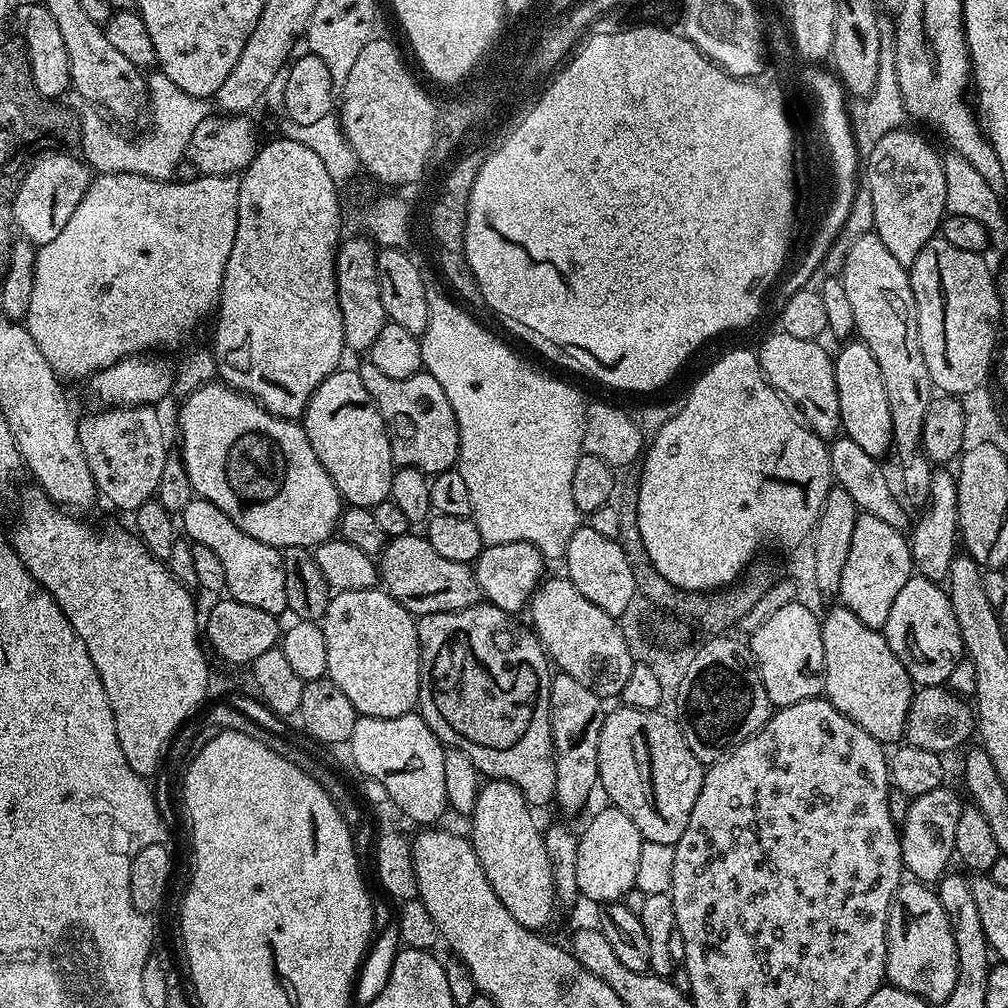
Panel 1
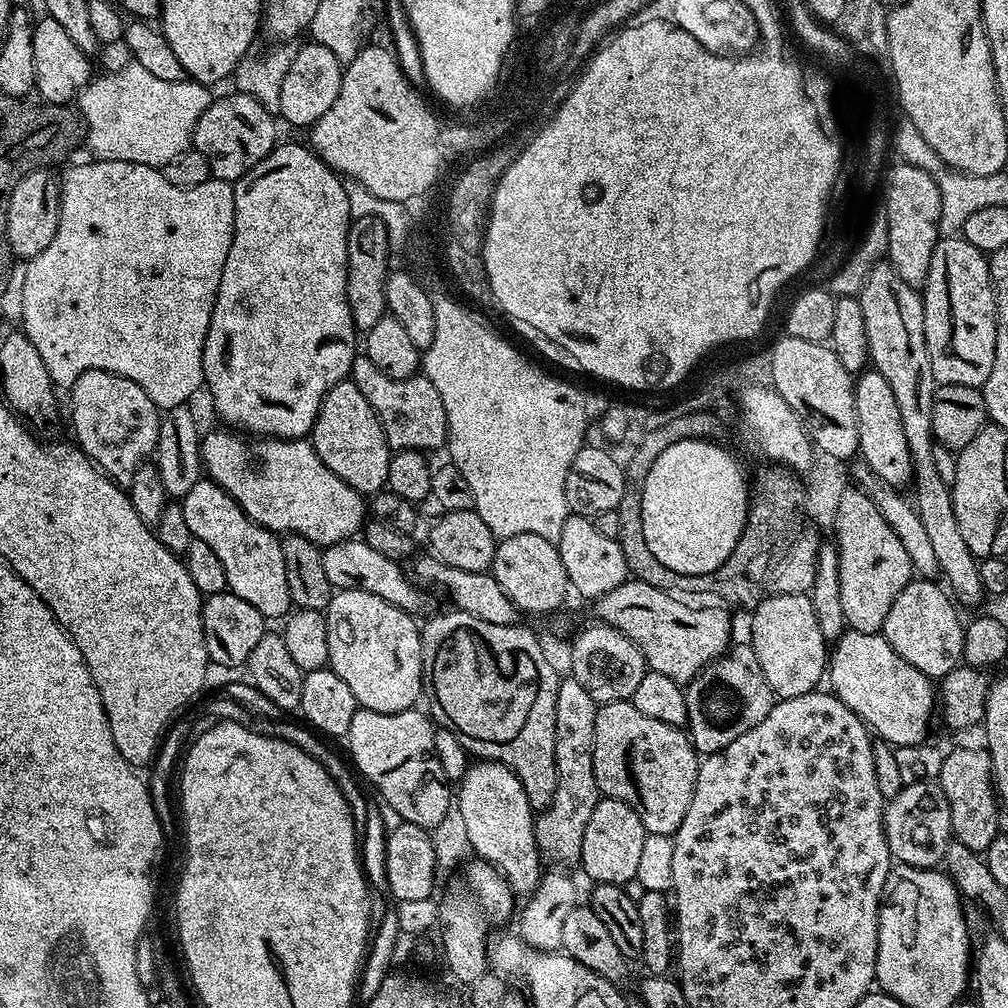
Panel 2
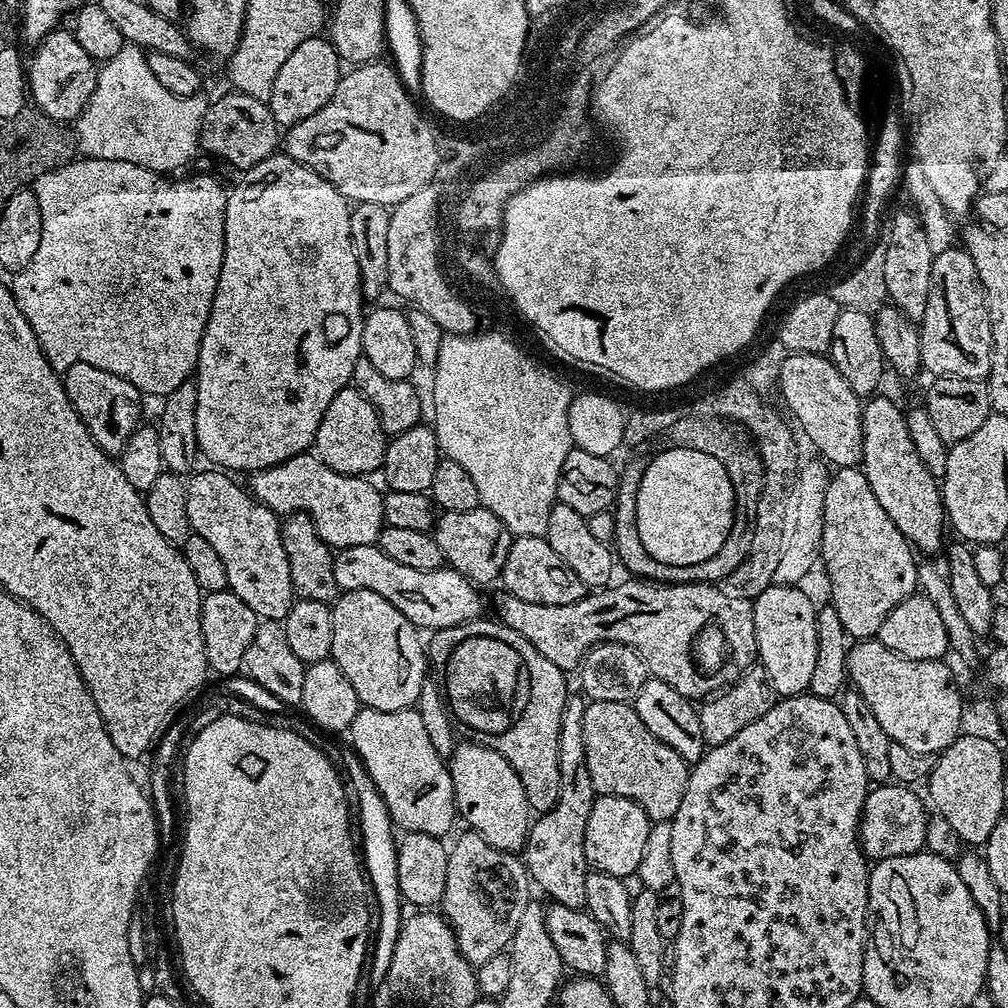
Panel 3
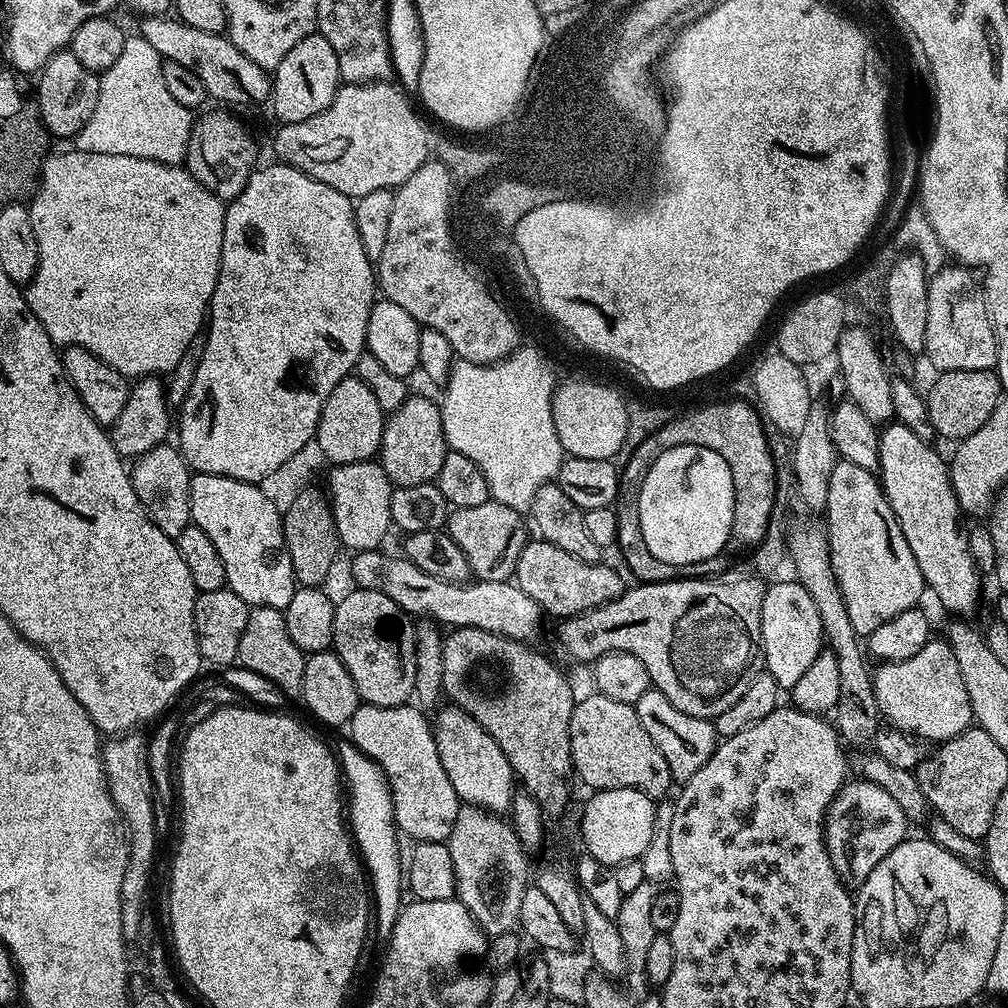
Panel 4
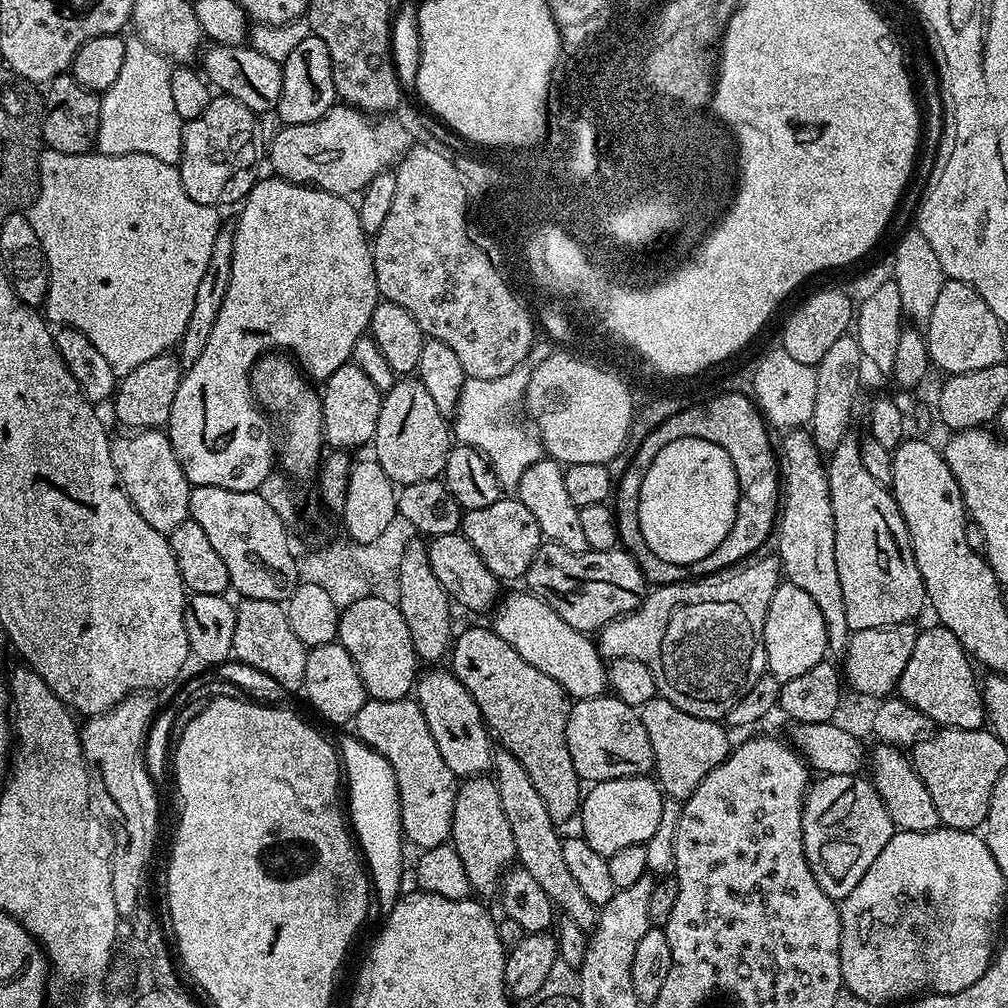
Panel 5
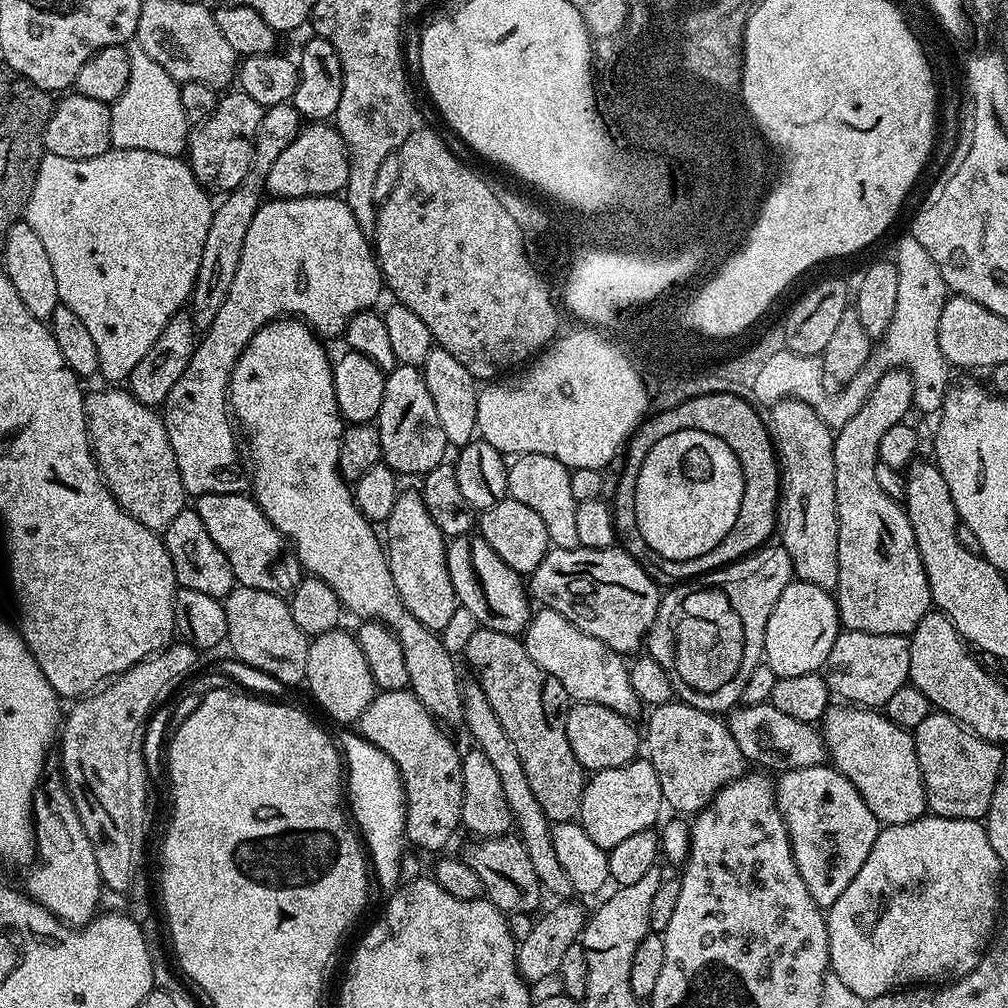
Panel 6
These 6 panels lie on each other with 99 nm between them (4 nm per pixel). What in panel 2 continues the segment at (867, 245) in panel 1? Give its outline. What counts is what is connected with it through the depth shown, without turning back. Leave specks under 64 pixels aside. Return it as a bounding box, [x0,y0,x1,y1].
[858,262,986,609]

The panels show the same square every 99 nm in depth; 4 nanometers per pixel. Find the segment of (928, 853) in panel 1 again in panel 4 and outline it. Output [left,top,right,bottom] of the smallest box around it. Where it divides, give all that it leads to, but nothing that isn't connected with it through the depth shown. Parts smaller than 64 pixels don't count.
[824,778,909,886]

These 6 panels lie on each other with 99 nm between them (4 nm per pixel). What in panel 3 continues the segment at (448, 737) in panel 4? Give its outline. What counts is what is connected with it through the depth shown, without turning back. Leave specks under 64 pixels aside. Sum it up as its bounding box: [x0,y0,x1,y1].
[446,742,530,853]

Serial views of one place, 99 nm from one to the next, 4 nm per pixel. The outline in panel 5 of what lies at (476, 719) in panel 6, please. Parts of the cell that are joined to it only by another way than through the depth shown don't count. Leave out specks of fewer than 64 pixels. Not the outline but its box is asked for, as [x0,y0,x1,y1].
[492,750,598,932]

